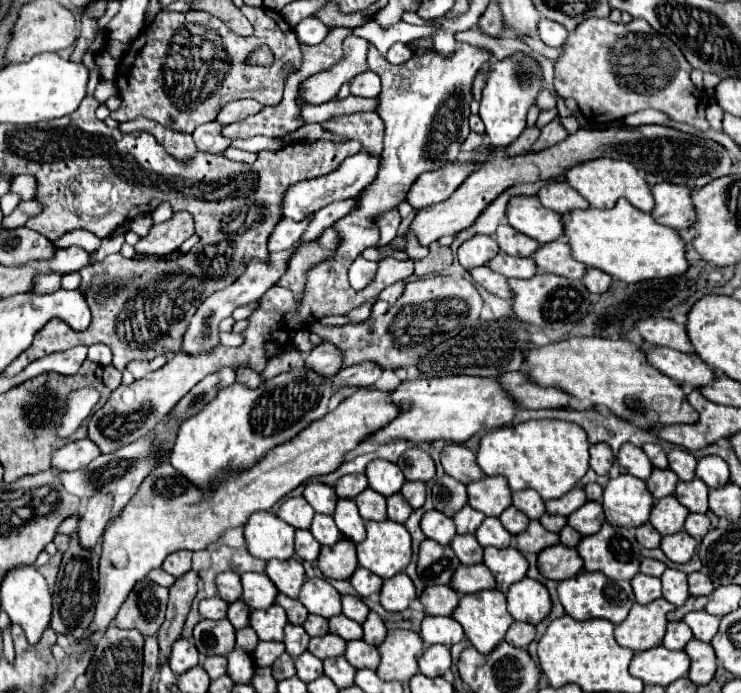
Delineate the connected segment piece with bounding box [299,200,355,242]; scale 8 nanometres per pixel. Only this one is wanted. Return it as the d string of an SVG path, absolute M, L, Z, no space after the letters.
M347 200L347 202L335 202L331 206L325 206L323 210L315 212L315 218L313 222L309 224L309 228L305 230L305 234L301 236L299 242L309 242L309 240L315 240L325 228L333 226L339 218L347 216L351 210L353 210L353 204L355 200Z

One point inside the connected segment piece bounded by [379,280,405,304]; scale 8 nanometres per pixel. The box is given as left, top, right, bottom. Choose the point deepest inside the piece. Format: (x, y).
(391, 293)

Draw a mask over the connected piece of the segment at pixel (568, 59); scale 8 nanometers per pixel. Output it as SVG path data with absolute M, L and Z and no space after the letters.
M589 18L577 26L577 30L567 38L565 52L555 64L555 90L563 98L575 98L579 110L589 124L607 124L623 120L625 116L655 108L669 114L675 122L685 122L701 132L709 128L705 120L707 96L703 90L695 90L689 80L691 64L685 60L683 52L667 36L655 32L645 20L631 20L629 24L615 24L609 18Z

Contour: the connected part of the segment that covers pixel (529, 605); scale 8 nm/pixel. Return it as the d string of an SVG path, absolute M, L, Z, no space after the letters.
M523 578L507 592L507 610L519 622L539 624L551 612L551 596L541 582Z

